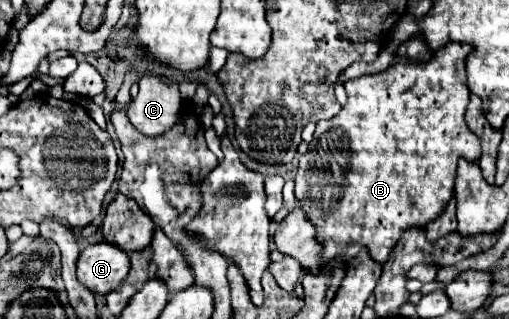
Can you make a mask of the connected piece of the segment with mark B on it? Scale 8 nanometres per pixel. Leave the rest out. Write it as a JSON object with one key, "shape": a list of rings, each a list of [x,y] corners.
{"shape":[[[448,43],[446,47],[436,51],[432,55],[432,59],[426,63],[412,63],[406,57],[404,59],[396,57],[394,65],[384,73],[346,81],[344,87],[348,93],[348,103],[342,107],[342,111],[336,117],[316,125],[314,139],[308,147],[308,153],[304,153],[300,157],[300,165],[298,165],[298,173],[296,173],[296,199],[300,201],[300,207],[302,207],[304,215],[310,219],[310,223],[314,223],[314,227],[318,227],[318,237],[322,239],[322,245],[324,245],[322,267],[326,267],[336,257],[340,257],[348,265],[358,255],[360,249],[366,249],[376,263],[384,263],[388,259],[390,251],[394,249],[394,243],[398,243],[398,239],[402,237],[402,231],[406,231],[406,227],[426,227],[430,221],[434,221],[434,219],[438,219],[438,215],[442,215],[450,197],[454,195],[454,177],[456,177],[458,159],[464,157],[466,161],[476,163],[478,155],[480,155],[480,139],[472,131],[468,131],[466,121],[464,121],[464,111],[466,111],[468,99],[470,99],[470,89],[468,89],[466,69],[464,69],[464,61],[466,61],[468,53],[470,53],[470,45]]]}

